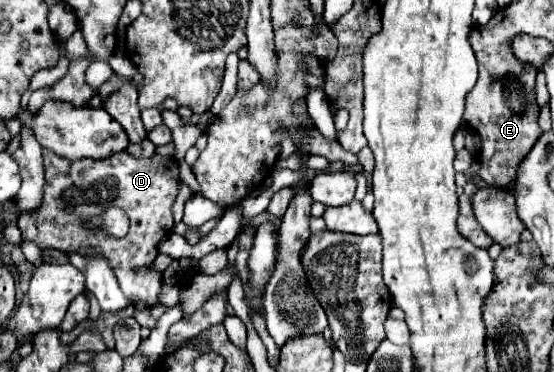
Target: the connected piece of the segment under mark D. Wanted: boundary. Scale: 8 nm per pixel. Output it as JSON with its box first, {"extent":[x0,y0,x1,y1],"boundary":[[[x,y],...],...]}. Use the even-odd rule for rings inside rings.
{"extent":[18,150,180,307],"boundary":[[[42,150],[44,169],[46,169],[46,185],[42,203],[28,213],[22,213],[18,219],[18,227],[24,239],[32,239],[40,249],[60,249],[60,251],[84,251],[94,247],[98,253],[106,255],[110,267],[116,273],[122,293],[134,303],[142,301],[148,307],[158,303],[162,273],[154,269],[154,259],[158,255],[158,243],[172,231],[172,203],[178,195],[180,175],[178,163],[172,157],[162,157],[154,153],[152,157],[134,157],[128,151],[114,153],[102,161],[96,159],[62,159],[52,151]],[[96,185],[106,185],[116,189],[118,195],[108,205],[120,207],[126,211],[130,219],[130,231],[124,237],[108,235],[106,231],[96,231],[92,227],[92,219],[100,217],[106,207],[92,205],[86,201],[86,191]]]}

